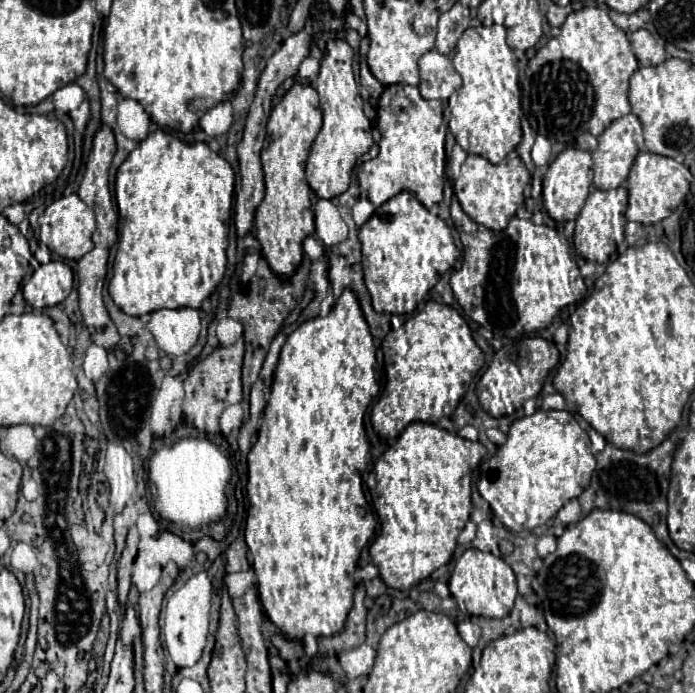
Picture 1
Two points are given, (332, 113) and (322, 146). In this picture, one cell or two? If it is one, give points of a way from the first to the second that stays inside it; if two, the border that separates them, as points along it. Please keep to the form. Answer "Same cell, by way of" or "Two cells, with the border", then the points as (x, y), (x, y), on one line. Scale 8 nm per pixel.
Same cell, by way of (327, 136), (325, 146)

